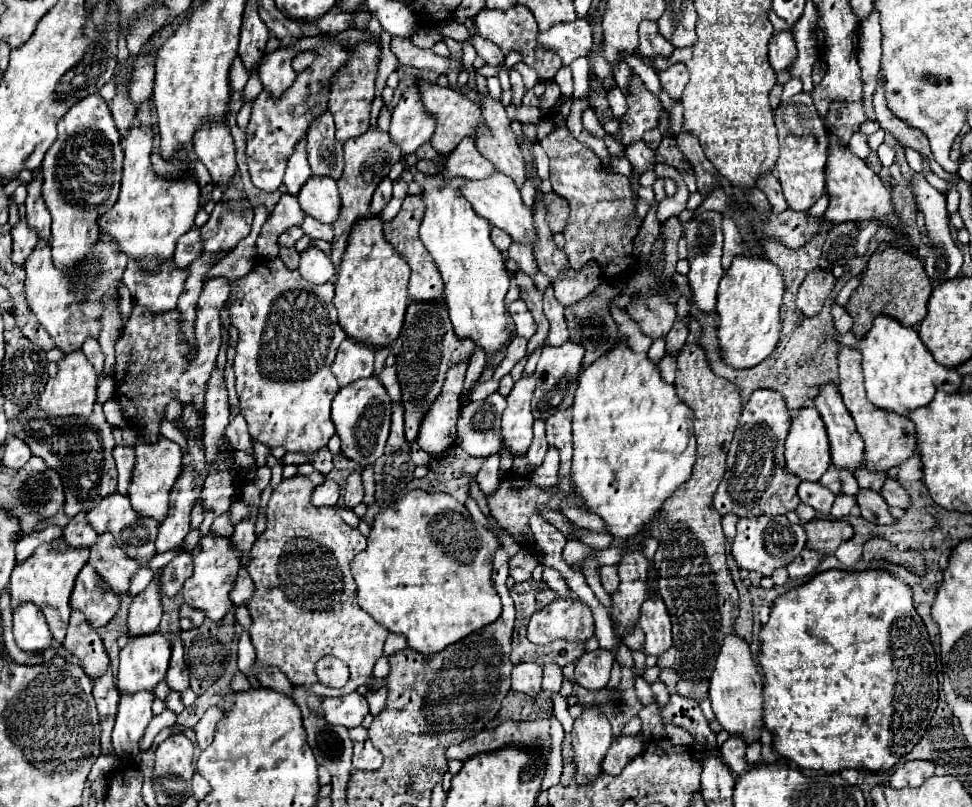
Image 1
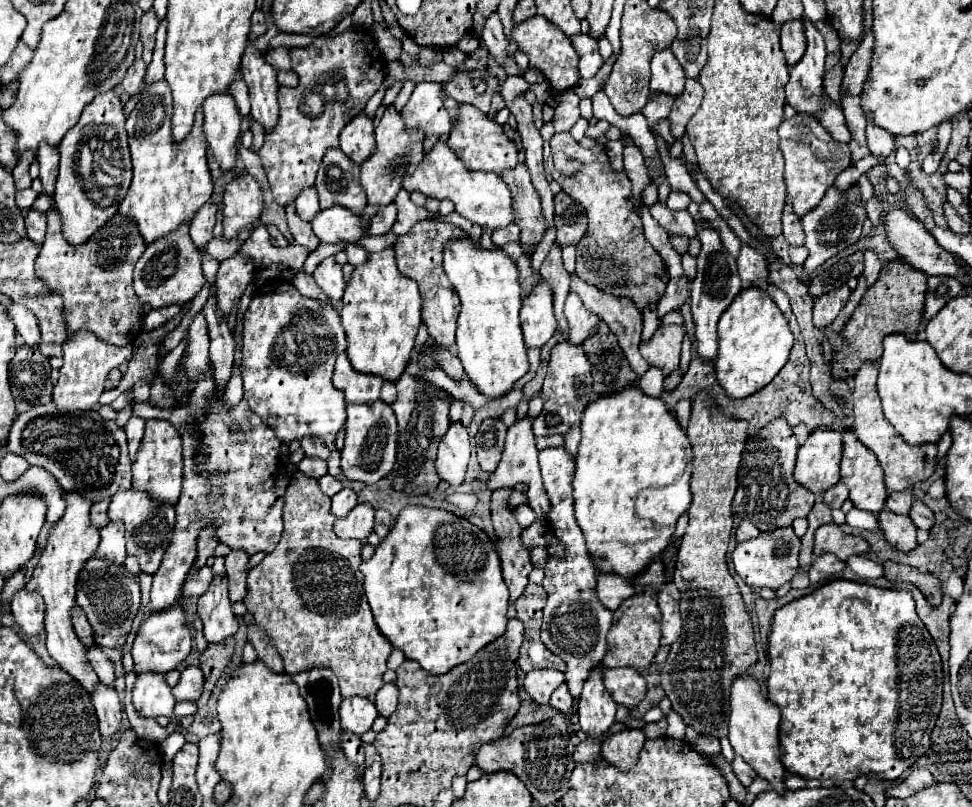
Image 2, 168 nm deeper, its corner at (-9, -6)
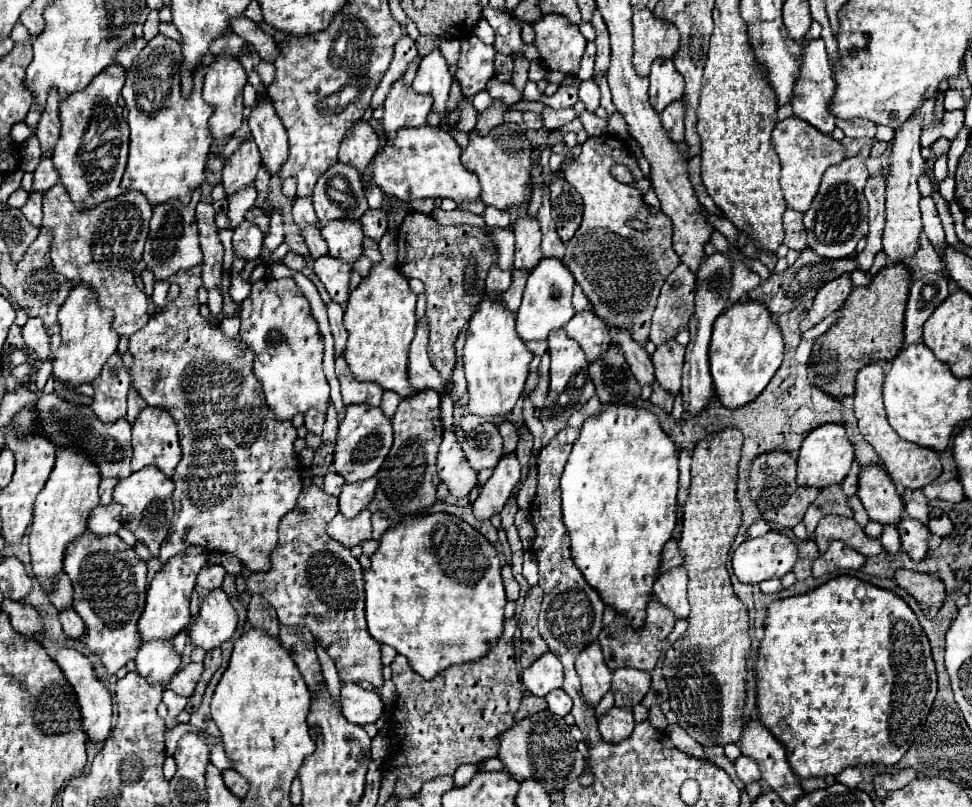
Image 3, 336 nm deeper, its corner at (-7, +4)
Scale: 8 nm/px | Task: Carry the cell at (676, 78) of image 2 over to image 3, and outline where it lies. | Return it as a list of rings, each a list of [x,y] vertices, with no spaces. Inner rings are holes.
[[[655,60],[649,80],[649,102],[655,112],[661,114],[671,102],[681,100],[685,84],[681,74],[675,72],[673,60]]]

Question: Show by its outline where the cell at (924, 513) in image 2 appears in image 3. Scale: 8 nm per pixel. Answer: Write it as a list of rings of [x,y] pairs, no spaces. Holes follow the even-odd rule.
[[[933,508],[933,516],[931,516],[927,528],[931,530],[931,534],[937,534],[943,538],[953,532],[953,522],[949,520],[949,516],[945,512],[941,512],[939,508]]]

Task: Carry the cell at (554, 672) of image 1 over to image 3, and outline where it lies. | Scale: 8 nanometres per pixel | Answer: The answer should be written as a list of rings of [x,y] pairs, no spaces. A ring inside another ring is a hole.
[[[553,690],[549,692],[549,696],[545,696],[547,704],[549,704],[549,710],[561,718],[565,718],[569,712],[571,712],[571,698],[565,694],[565,690]]]

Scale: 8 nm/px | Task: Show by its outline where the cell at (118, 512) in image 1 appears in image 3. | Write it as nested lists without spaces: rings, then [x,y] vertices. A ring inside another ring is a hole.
[[[145,466],[143,470],[133,472],[129,478],[119,480],[119,484],[113,490],[113,500],[123,506],[123,512],[121,512],[123,526],[127,526],[137,536],[137,540],[145,542],[153,556],[159,554],[159,546],[161,546],[161,542],[167,536],[167,530],[171,526],[173,488],[175,488],[173,480],[169,476],[165,476],[159,468]]]

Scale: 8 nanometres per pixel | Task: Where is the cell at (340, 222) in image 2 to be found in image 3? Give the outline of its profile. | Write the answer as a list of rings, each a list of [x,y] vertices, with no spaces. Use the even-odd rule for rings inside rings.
[[[337,222],[323,228],[321,234],[329,244],[329,256],[345,260],[351,268],[357,258],[363,256],[363,230],[359,222]]]

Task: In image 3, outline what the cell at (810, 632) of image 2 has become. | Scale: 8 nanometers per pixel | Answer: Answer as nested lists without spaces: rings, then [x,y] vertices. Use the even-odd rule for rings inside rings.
[[[837,576],[829,580],[827,584],[783,600],[773,600],[767,608],[767,620],[765,620],[765,636],[759,646],[757,654],[757,712],[761,724],[787,748],[789,752],[789,764],[793,772],[799,778],[815,778],[815,776],[837,776],[849,766],[859,766],[859,764],[887,764],[893,766],[901,760],[901,756],[911,748],[917,732],[921,732],[929,708],[935,700],[937,694],[937,674],[935,674],[935,664],[931,658],[931,648],[929,640],[917,622],[913,610],[895,594],[889,590],[875,588],[871,584],[861,582],[859,578],[853,576]]]

